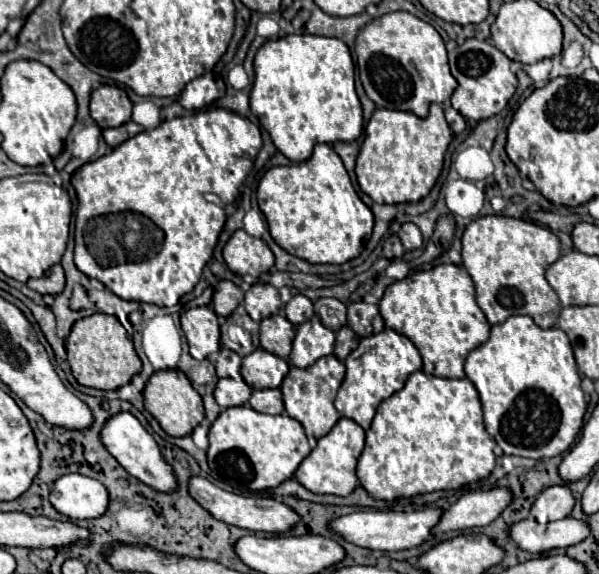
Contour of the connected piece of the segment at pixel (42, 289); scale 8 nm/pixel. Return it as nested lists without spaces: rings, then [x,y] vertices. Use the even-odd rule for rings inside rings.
[[[54,265],[54,267],[50,267],[50,269],[46,271],[46,275],[38,277],[38,279],[30,279],[26,285],[28,285],[30,289],[42,293],[42,295],[44,295],[44,293],[58,295],[58,293],[62,293],[64,283],[66,283],[66,279],[64,279],[64,269],[62,269],[62,265]]]

